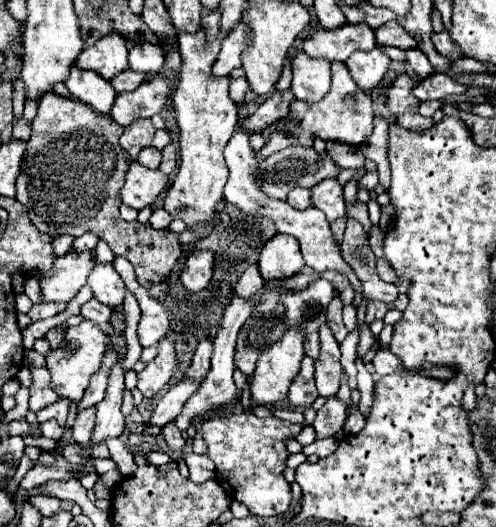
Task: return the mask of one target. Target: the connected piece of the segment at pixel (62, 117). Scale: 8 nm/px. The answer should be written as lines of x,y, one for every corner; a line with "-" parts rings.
56,93
44,95
32,121
32,137
22,159
16,199
28,209
36,227
52,237
62,233
80,237
86,231
104,237
114,255
124,255
134,265
136,281
150,289
170,275
182,249
178,235
156,231
150,223
128,223
120,217
118,191
128,171
124,151
118,145
122,131
124,127
112,117
90,109
80,99

